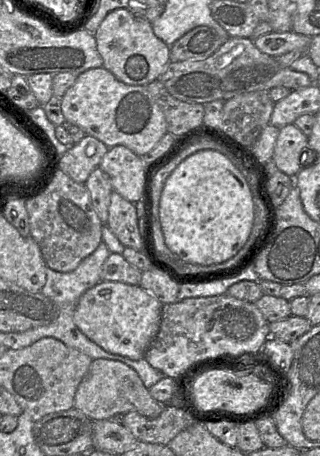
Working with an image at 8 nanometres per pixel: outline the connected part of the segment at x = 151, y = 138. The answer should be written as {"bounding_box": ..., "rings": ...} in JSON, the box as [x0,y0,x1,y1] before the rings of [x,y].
{"bounding_box":[61,67,167,156],"rings":[[[104,67],[88,69],[78,75],[75,83],[61,98],[61,109],[66,121],[79,126],[86,134],[102,141],[108,148],[123,145],[138,156],[151,151],[167,133],[164,113],[146,86],[125,84]]]}

